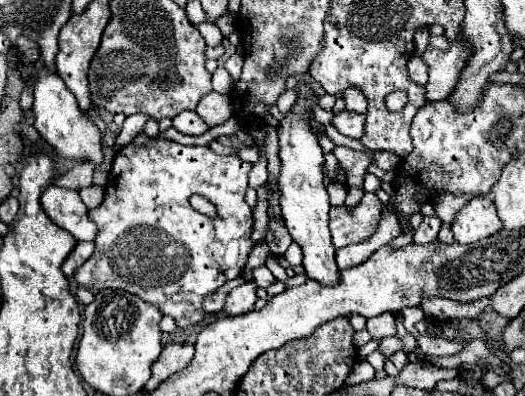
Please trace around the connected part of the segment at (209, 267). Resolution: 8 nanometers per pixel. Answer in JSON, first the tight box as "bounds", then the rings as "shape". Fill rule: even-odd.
{"bounds":[74,132,252,328],"shape":[[[144,132],[138,134],[128,146],[116,152],[104,202],[88,214],[98,226],[98,236],[94,240],[96,250],[94,256],[78,268],[74,280],[96,290],[126,290],[154,304],[162,314],[172,316],[180,328],[198,324],[204,316],[204,296],[216,292],[226,280],[242,274],[252,250],[252,210],[244,200],[248,172],[250,164],[242,162],[236,154],[218,156],[208,146],[182,146],[164,138],[148,138]],[[192,194],[208,198],[216,208],[216,216],[212,218],[196,212],[188,202]]]}

